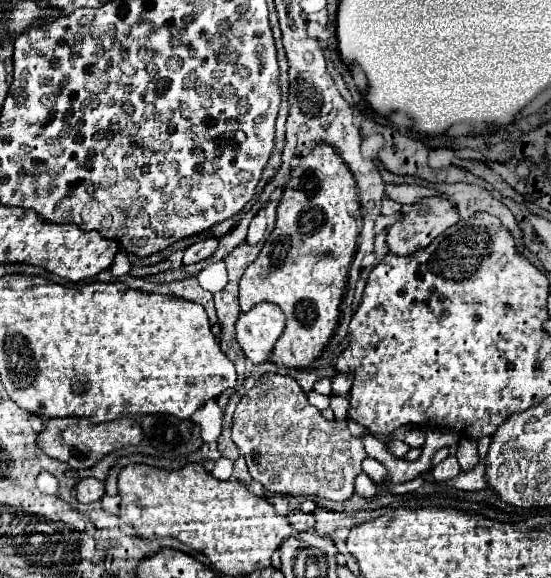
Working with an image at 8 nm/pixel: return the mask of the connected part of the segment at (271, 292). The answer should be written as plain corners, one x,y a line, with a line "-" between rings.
320,143
314,145
314,149
308,155
300,157
298,167
292,169
292,177
286,183
286,189
276,209
276,217
278,221
274,231
268,235
256,261
250,263
250,267
244,271
240,279
240,311
248,311
260,301
276,303
286,315
286,329
274,345
272,361
284,367
308,367
312,361
320,357
324,345
328,343
338,325
338,307
346,287
348,267
356,253
356,239
362,221
356,195
356,181
334,147

